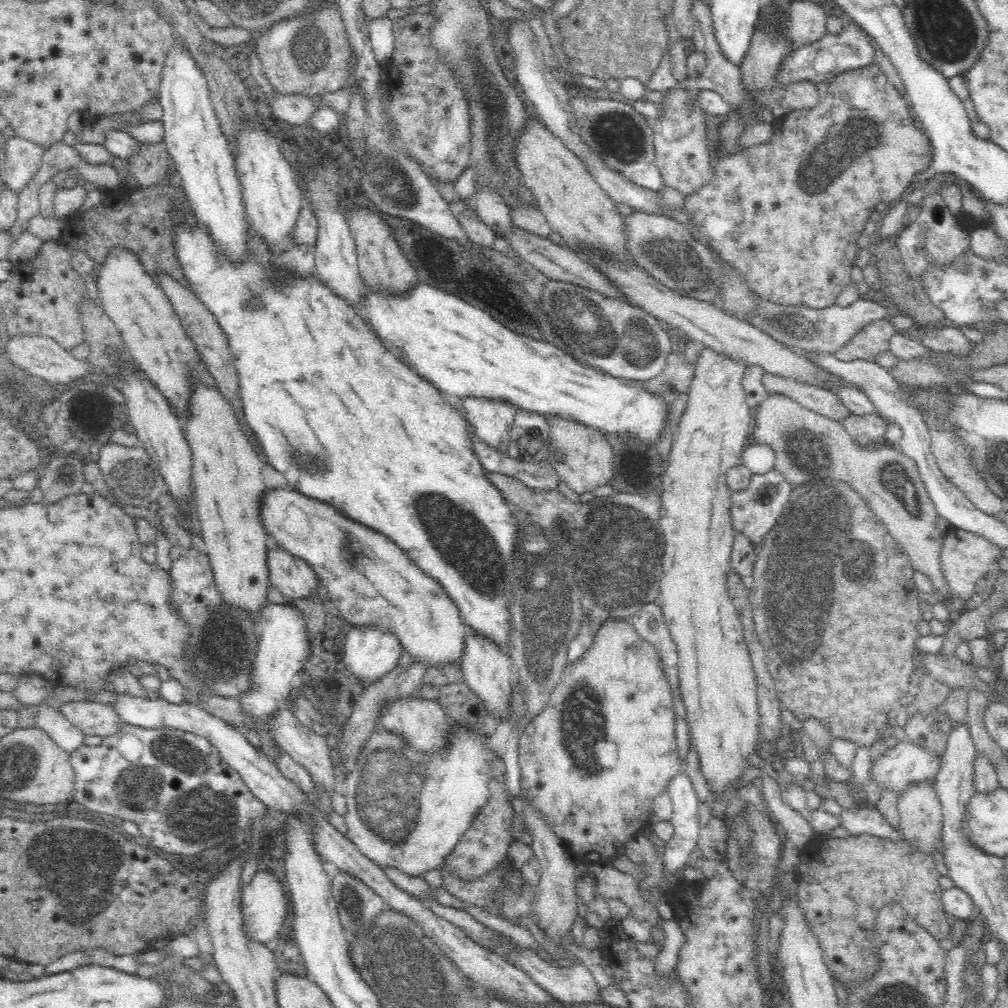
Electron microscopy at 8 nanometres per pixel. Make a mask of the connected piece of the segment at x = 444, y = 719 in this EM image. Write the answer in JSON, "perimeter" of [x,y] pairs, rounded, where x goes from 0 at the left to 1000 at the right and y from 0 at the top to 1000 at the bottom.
{"perimeter":[[[405,690],[405,692],[393,692],[381,698],[377,717],[385,727],[396,730],[405,740],[418,744],[419,748],[429,748],[442,740],[444,724],[446,724],[446,712],[440,707],[434,694],[423,693],[417,690]]]}

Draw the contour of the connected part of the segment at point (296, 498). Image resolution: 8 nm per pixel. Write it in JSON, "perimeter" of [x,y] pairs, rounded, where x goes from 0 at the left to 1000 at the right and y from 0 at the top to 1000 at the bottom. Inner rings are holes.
{"perimeter":[[[287,483],[266,485],[262,488],[260,517],[271,541],[283,544],[293,553],[302,555],[317,571],[329,600],[337,607],[336,616],[343,623],[375,622],[388,628],[395,633],[400,645],[406,647],[409,657],[418,657],[425,664],[429,661],[456,658],[465,624],[458,618],[452,598],[448,597],[440,582],[415,563],[407,551],[392,537],[337,510],[324,498],[308,494]]]}

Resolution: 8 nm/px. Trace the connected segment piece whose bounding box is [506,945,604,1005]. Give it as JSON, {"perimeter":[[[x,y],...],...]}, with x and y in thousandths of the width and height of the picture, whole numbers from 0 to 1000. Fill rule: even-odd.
{"perimeter":[[[512,938],[507,943],[502,952],[510,959],[520,963],[536,980],[545,984],[552,993],[571,997],[576,997],[581,994],[599,994],[594,987],[595,981],[589,973],[587,965],[585,965],[585,962],[575,953],[567,956],[567,958],[555,958],[546,953],[540,954],[540,952],[526,940],[518,940],[516,938]]]}

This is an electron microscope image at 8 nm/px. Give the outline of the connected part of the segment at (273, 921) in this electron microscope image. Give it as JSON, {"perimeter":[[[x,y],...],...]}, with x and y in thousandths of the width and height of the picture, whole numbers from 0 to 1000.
{"perimeter":[[[256,863],[239,885],[243,925],[252,933],[265,937],[276,929],[287,901],[291,900],[289,888],[284,888],[280,876],[265,863]]]}

